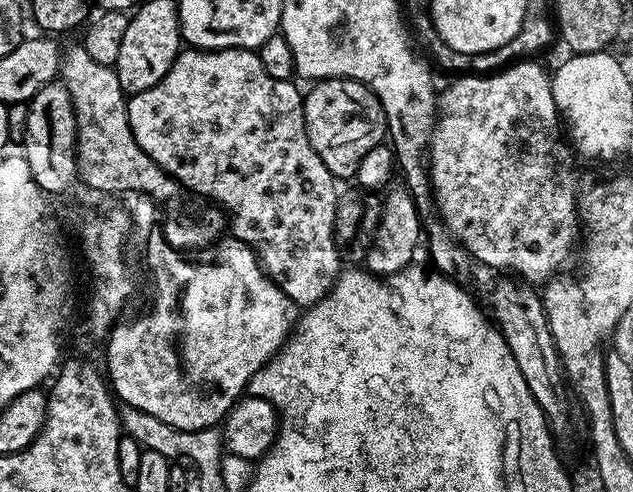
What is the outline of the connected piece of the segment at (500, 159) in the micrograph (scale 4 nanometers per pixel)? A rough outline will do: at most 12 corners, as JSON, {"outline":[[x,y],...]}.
{"outline":[[552,74],[437,101],[435,208],[476,262],[546,283],[581,237]]}

